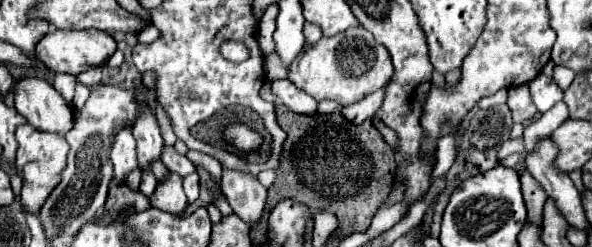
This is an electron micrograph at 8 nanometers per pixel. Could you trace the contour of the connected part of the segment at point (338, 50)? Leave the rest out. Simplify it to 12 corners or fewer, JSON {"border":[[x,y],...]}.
{"border":[[364,27],[322,37],[288,79],[342,107],[386,87],[392,61]]}

